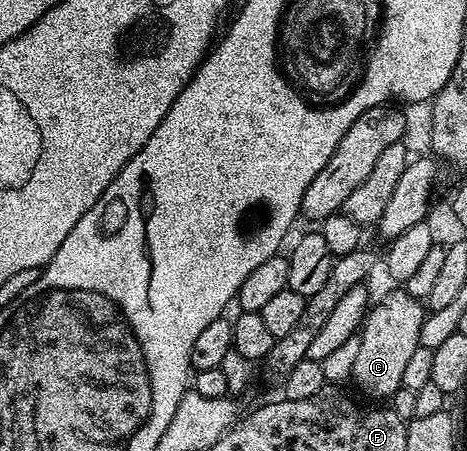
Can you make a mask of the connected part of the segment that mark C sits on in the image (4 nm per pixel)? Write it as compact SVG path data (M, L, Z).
M396 289L400 291L388 291L380 300L373 302L367 309L363 324L358 331L360 344L358 354L354 360L351 382L357 383L368 395L373 395L373 400L384 401L393 395L399 387L402 387L402 372L406 369L410 356L414 349L420 345L420 334L422 333L422 321L426 314L426 307L421 300L416 299L406 289Z

